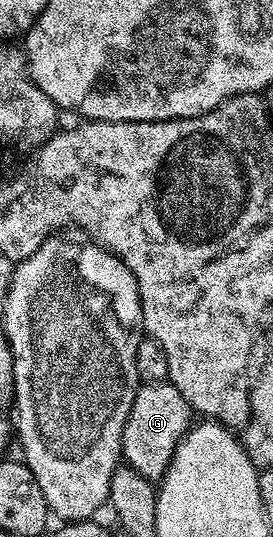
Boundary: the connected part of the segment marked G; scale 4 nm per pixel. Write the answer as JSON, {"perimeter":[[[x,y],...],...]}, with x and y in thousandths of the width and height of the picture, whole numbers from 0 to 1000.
{"perimeter":[[[623,711],[505,717],[495,752],[480,752],[480,775],[465,775],[465,797],[451,797],[443,849],[454,866],[509,879],[509,886],[542,898],[586,899],[619,877],[648,831],[692,803],[711,778],[711,765],[696,764],[685,745],[670,745],[656,723]]]}

